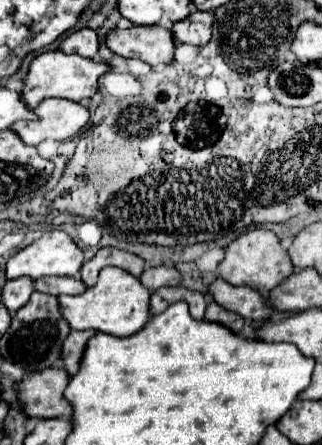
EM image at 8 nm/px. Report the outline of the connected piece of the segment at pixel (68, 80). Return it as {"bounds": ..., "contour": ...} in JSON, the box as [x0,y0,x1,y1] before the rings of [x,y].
{"bounds":[22,51,110,107],"contour":[[[50,51],[50,53],[42,53],[38,55],[32,65],[30,71],[26,75],[24,81],[24,91],[22,91],[22,99],[30,105],[36,107],[40,105],[40,101],[48,99],[48,97],[62,97],[62,99],[70,99],[70,101],[82,101],[92,97],[98,91],[98,79],[110,71],[110,65],[104,61],[92,61],[80,55],[68,55],[62,51]]]}

